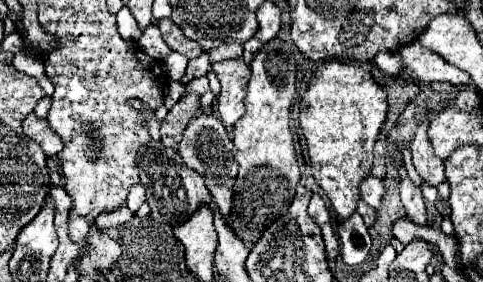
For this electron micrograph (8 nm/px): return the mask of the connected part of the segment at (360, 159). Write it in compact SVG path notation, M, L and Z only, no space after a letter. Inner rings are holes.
M330 61L320 65L308 85L308 91L300 101L300 127L306 137L312 175L328 195L336 211L338 223L346 221L356 211L356 205L360 201L360 183L366 179L366 175L372 173L372 151L380 135L380 129L386 121L386 111L388 111L386 93L372 79L370 71L360 65L348 65L340 61Z

